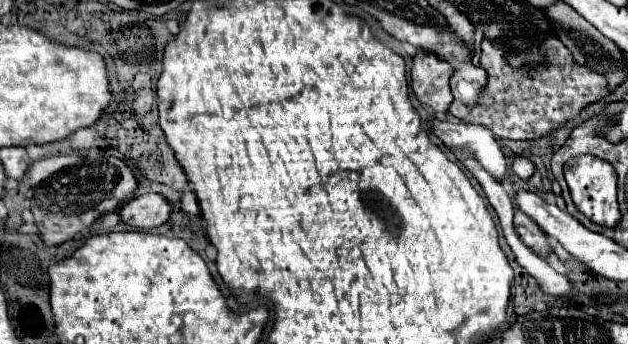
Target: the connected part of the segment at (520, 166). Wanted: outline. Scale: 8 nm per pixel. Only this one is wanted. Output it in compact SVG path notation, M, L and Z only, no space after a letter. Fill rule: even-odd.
M513 158L513 170L521 180L529 180L535 174L535 164L525 158Z

